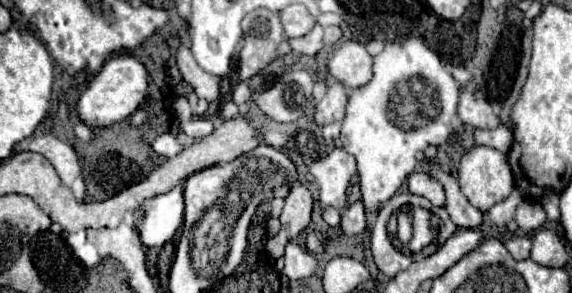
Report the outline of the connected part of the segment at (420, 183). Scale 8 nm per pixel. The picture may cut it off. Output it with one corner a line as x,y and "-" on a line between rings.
411,173
407,179
409,193
427,197
431,203
443,207
445,205
445,191
437,179
433,179
429,173

